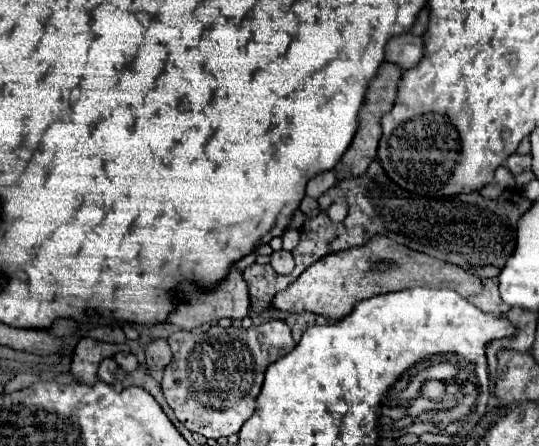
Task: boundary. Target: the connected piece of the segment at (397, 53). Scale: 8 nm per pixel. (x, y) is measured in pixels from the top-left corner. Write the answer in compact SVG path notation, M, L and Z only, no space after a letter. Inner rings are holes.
M414 34L394 36L386 46L386 60L400 64L402 68L414 68L424 56L424 40Z

